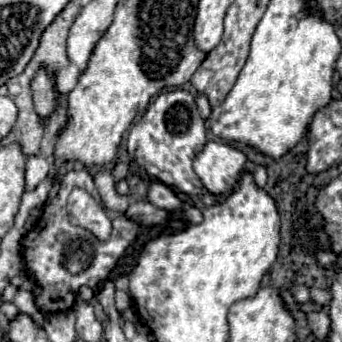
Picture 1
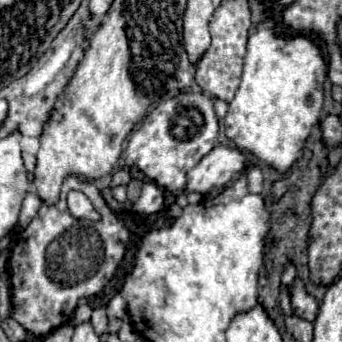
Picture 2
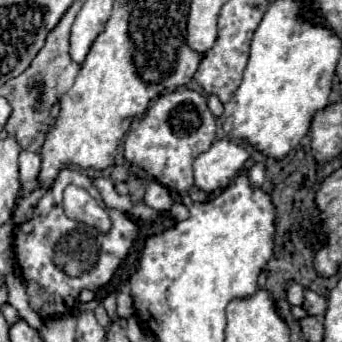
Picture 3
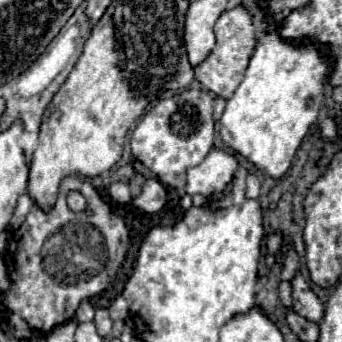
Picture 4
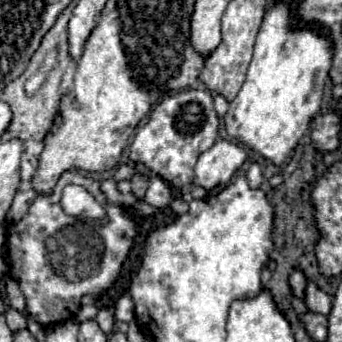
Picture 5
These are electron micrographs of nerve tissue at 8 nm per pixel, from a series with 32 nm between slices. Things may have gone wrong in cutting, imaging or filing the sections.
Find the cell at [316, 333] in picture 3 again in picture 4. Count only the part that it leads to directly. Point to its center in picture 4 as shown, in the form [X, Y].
[309, 332]

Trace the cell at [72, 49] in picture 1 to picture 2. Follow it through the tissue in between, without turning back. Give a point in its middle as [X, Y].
[100, 4]

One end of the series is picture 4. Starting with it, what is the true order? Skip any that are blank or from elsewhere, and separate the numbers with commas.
4, 2, 5, 3, 1

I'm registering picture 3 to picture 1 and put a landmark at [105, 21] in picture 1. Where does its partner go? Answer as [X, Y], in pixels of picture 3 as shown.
[104, 18]

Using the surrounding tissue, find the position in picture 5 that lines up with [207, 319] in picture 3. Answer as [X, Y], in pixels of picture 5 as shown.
[210, 316]

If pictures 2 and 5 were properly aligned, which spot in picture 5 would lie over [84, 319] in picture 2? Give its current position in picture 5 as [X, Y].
[90, 320]

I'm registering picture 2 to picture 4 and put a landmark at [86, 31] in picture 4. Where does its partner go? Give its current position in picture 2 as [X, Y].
[92, 24]

